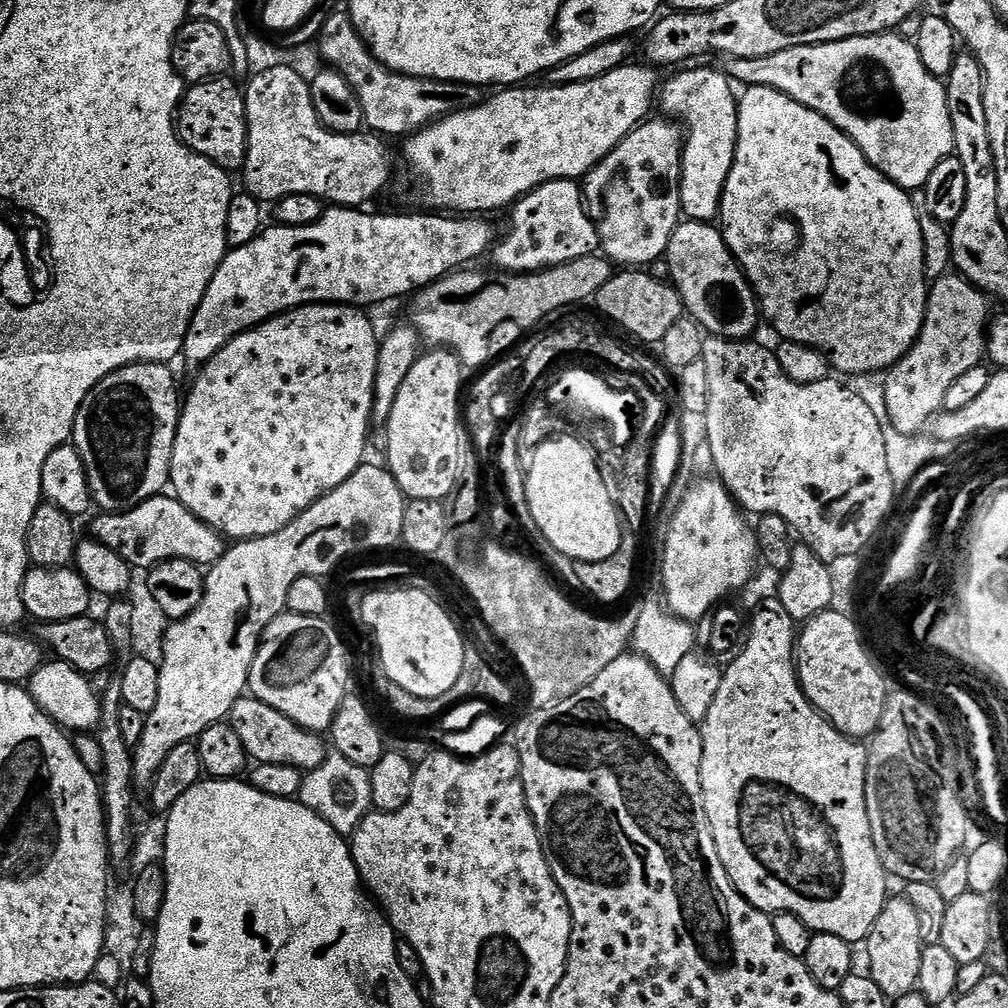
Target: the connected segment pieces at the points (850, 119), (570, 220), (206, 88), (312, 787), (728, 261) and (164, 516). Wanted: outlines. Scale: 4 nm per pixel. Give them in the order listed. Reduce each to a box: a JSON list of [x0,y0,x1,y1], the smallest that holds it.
[[726,31,954,190],[490,180,600,274],[176,74,248,174],[298,750,372,838],[666,222,758,340],[91,494,226,570]]

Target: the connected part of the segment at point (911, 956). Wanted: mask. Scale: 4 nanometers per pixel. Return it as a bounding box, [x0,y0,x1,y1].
[866,895,925,998]

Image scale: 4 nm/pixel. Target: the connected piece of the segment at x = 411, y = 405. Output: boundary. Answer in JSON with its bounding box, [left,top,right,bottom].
[386,350,462,500]

